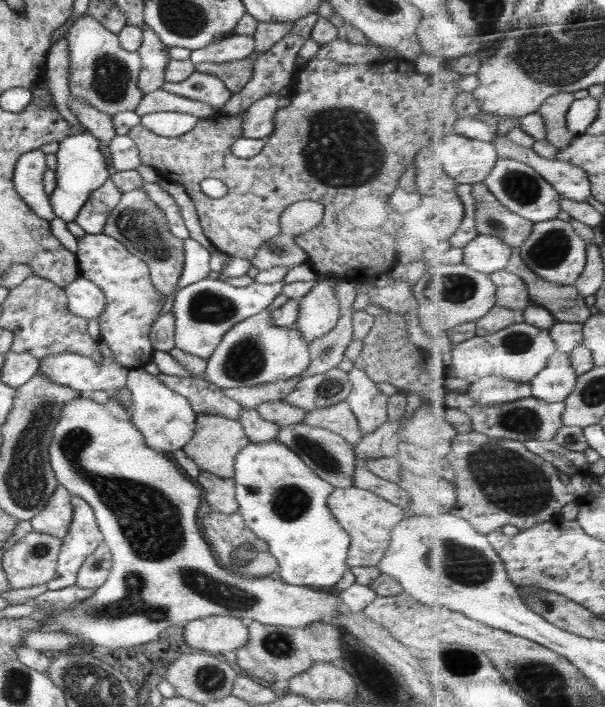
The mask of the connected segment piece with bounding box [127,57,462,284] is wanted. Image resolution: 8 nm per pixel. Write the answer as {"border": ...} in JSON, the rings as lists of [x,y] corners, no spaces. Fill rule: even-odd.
{"border":[[[314,57],[309,59],[303,67],[298,70],[294,82],[292,83],[295,92],[288,98],[289,103],[284,108],[279,108],[274,116],[274,132],[268,136],[269,141],[266,146],[260,151],[260,154],[252,158],[236,158],[231,152],[232,145],[238,137],[241,136],[241,124],[244,112],[237,114],[236,116],[219,115],[216,118],[211,118],[206,115],[205,118],[201,118],[196,123],[194,128],[190,129],[184,134],[166,137],[156,134],[153,130],[146,128],[141,122],[134,125],[127,135],[136,143],[140,159],[143,164],[154,167],[157,174],[164,178],[164,180],[170,180],[170,182],[176,182],[181,184],[186,191],[186,194],[191,198],[194,203],[197,215],[199,218],[200,226],[202,227],[203,234],[206,235],[208,241],[221,253],[228,255],[228,257],[236,256],[237,258],[244,258],[245,260],[251,260],[254,258],[257,249],[264,243],[281,234],[280,228],[280,216],[282,211],[290,204],[294,202],[300,202],[301,200],[314,200],[322,204],[323,218],[318,225],[312,227],[307,232],[302,232],[300,235],[295,236],[295,242],[304,251],[304,262],[311,265],[315,273],[324,278],[337,278],[338,280],[346,280],[354,284],[364,284],[373,282],[381,275],[397,273],[399,263],[397,261],[396,251],[396,236],[397,230],[402,227],[404,223],[404,215],[394,210],[390,204],[388,204],[388,198],[390,194],[396,190],[398,186],[398,178],[404,174],[404,170],[415,162],[416,154],[420,148],[424,146],[430,147],[435,144],[435,138],[442,138],[442,144],[444,145],[444,138],[448,134],[454,134],[454,126],[456,122],[460,120],[460,114],[462,111],[454,110],[454,120],[452,124],[448,122],[436,122],[436,120],[430,120],[428,116],[428,108],[424,104],[426,100],[426,94],[420,92],[420,90],[426,90],[428,86],[428,76],[424,76],[424,65],[416,62],[409,62],[401,58],[392,58],[386,60],[384,63],[370,63],[370,64],[342,64],[330,59],[318,59]],[[205,178],[219,178],[226,184],[228,192],[226,196],[222,198],[212,198],[204,194],[200,190],[200,182]]]}

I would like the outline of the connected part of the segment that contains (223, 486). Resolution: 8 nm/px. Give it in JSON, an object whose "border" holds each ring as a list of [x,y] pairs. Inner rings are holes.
{"border":[[[201,470],[196,477],[196,482],[210,509],[223,514],[237,513],[239,505],[236,500],[233,478],[222,478],[210,471]]]}

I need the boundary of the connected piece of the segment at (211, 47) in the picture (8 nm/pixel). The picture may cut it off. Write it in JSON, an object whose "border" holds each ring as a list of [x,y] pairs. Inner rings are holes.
{"border":[[[233,34],[220,41],[212,41],[204,48],[191,51],[189,60],[194,66],[200,62],[232,62],[250,56],[255,48],[253,37]]]}

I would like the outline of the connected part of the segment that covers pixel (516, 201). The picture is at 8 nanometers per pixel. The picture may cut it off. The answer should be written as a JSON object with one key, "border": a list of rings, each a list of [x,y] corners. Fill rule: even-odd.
{"border":[[[501,158],[496,164],[496,168],[485,180],[485,184],[502,201],[502,204],[535,223],[554,220],[560,217],[560,214],[564,211],[561,191],[550,184],[546,177],[533,166],[518,159]]]}

